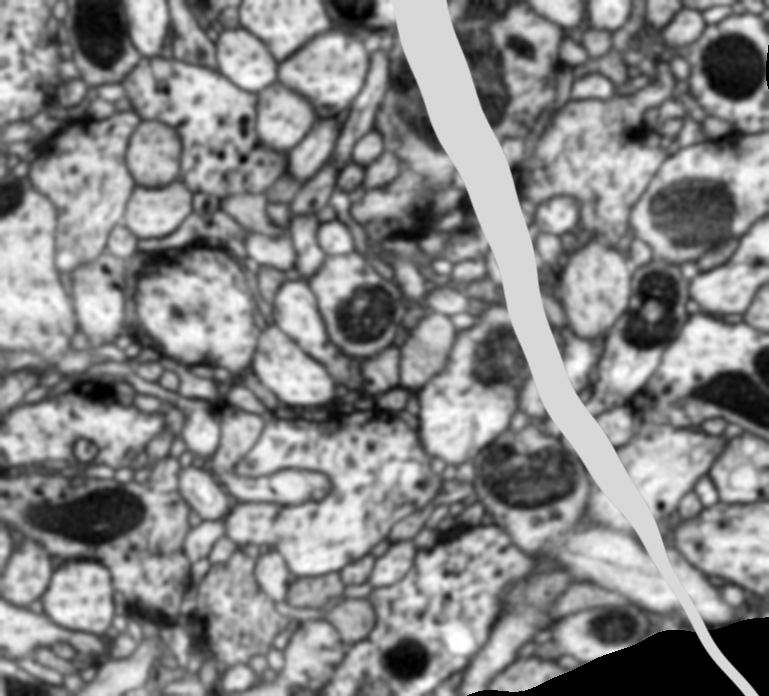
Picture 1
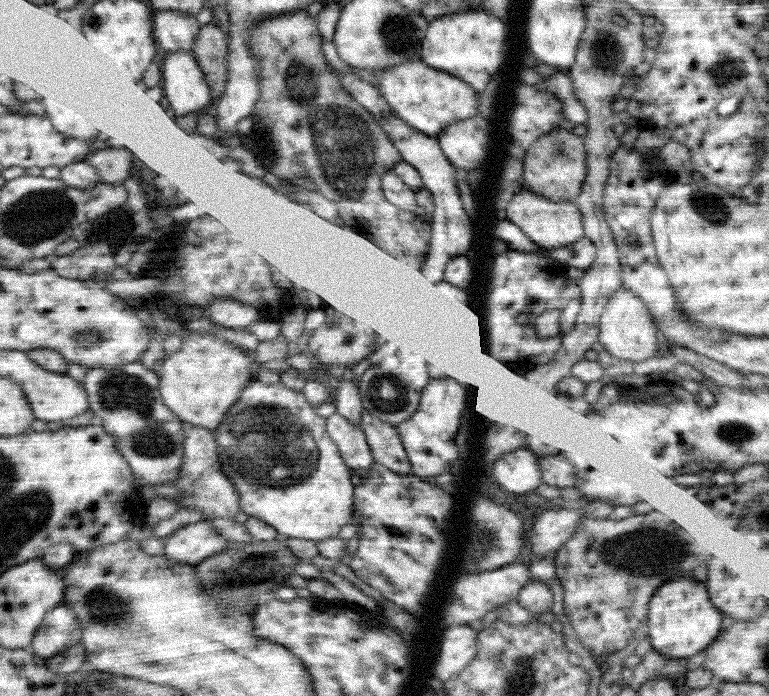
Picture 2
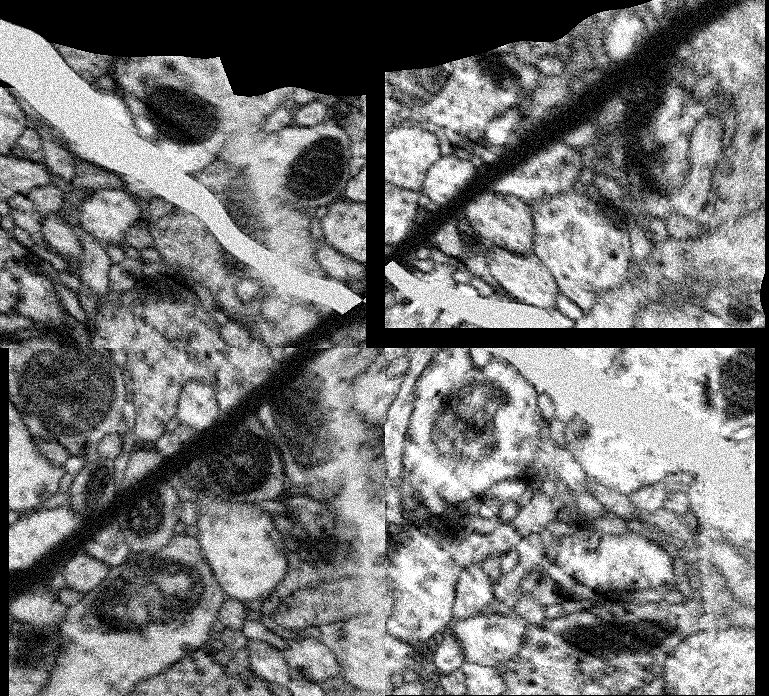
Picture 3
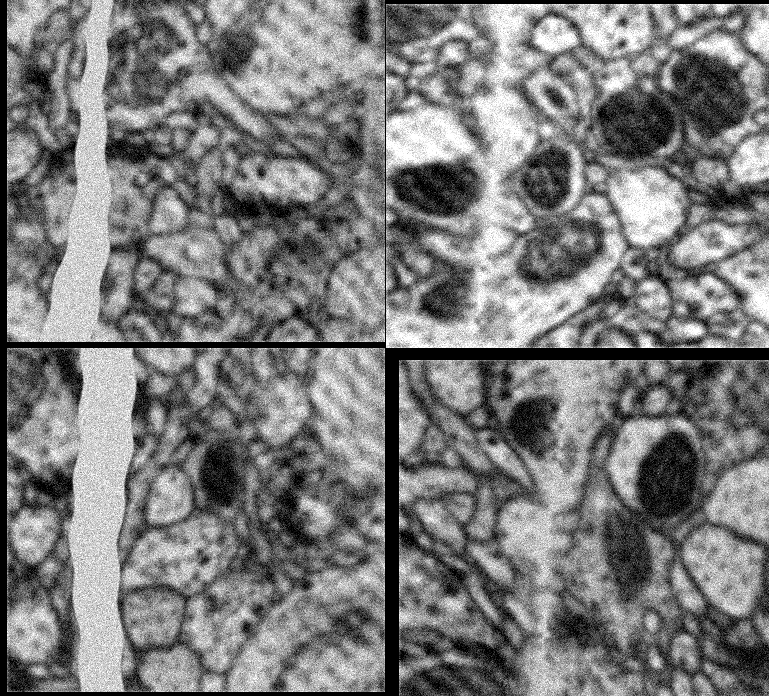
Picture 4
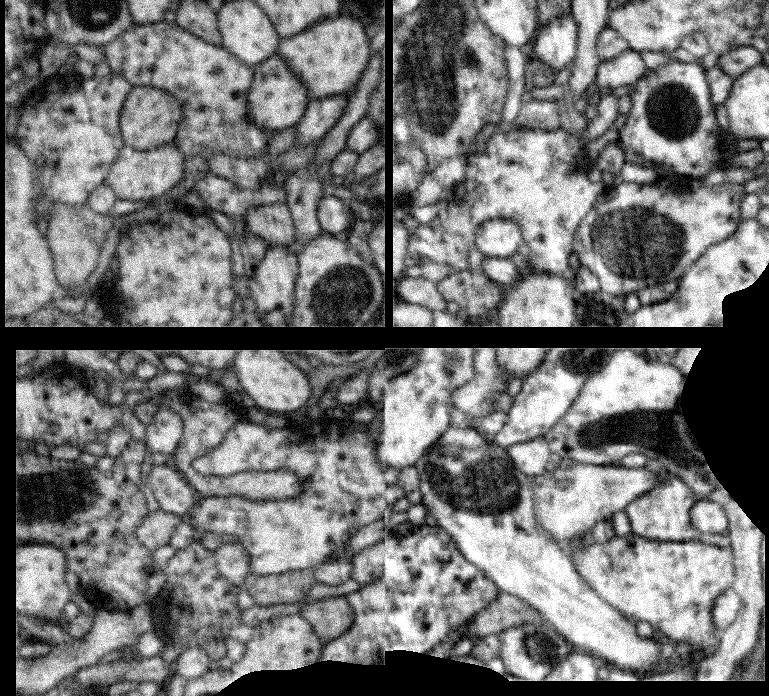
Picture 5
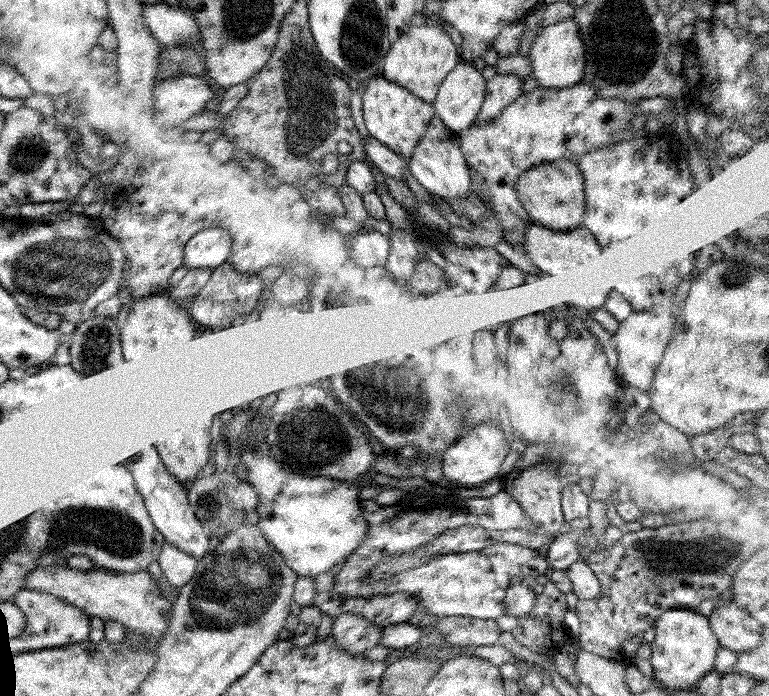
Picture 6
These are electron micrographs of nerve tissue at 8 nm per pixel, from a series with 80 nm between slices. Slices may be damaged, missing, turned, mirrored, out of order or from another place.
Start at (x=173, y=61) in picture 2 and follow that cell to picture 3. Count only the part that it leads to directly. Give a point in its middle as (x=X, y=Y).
(x=107, y=213)

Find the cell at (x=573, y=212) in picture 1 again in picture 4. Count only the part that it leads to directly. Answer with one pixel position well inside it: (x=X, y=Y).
(x=553, y=34)

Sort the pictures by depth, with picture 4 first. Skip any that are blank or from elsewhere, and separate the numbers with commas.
4, 3, 6, 5, 1, 2

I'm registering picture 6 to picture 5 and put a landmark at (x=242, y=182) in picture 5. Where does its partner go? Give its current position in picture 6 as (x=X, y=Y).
(x=466, y=250)

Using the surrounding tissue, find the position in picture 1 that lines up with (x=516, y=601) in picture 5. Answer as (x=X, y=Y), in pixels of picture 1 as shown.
(x=584, y=589)

